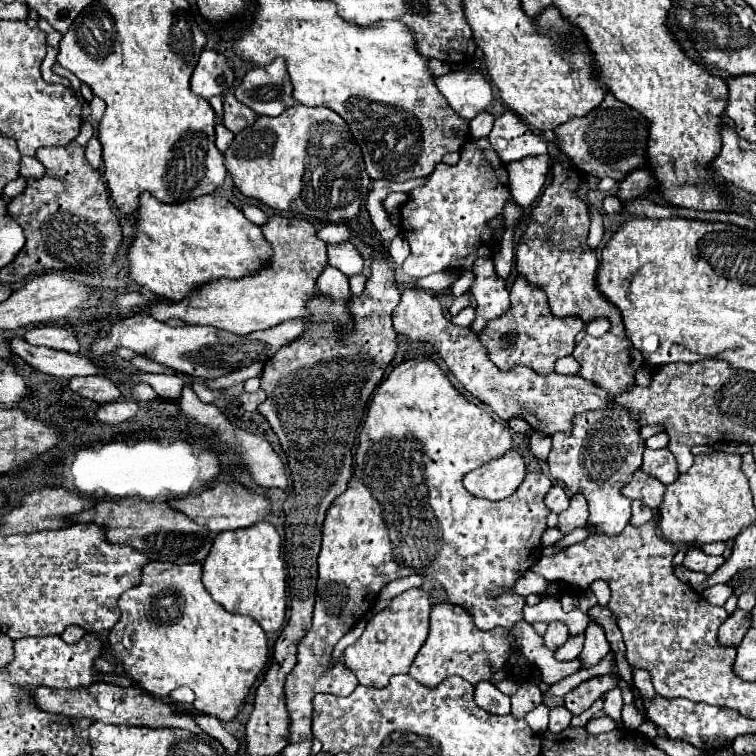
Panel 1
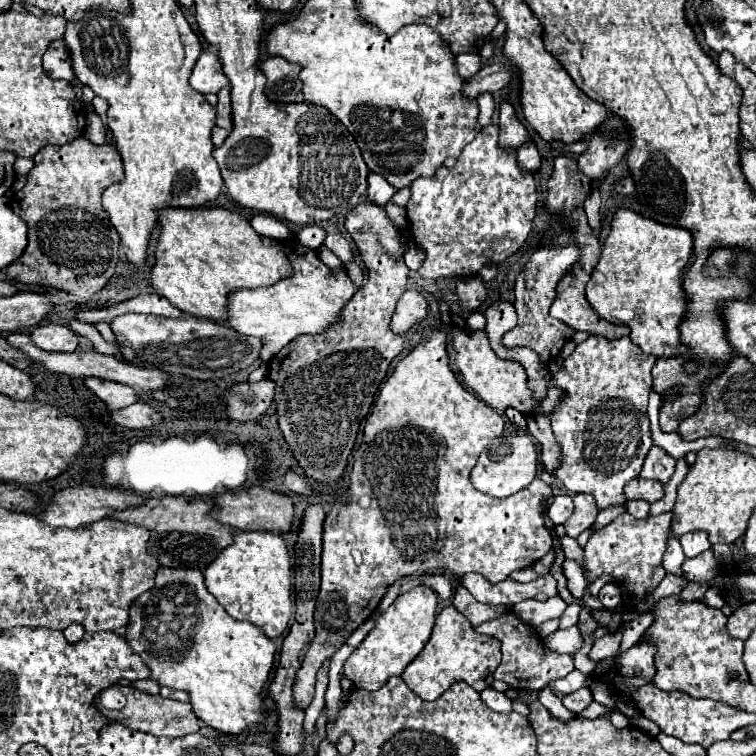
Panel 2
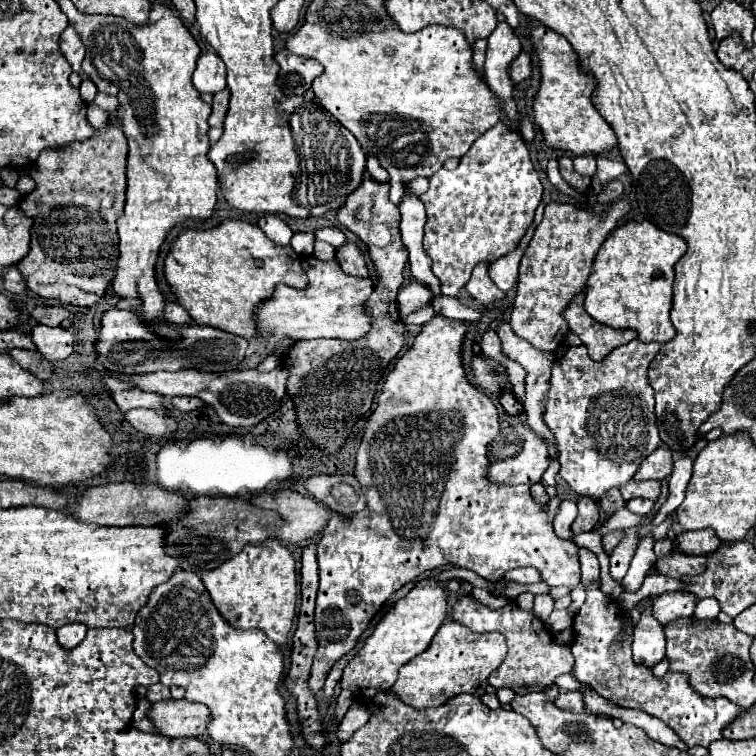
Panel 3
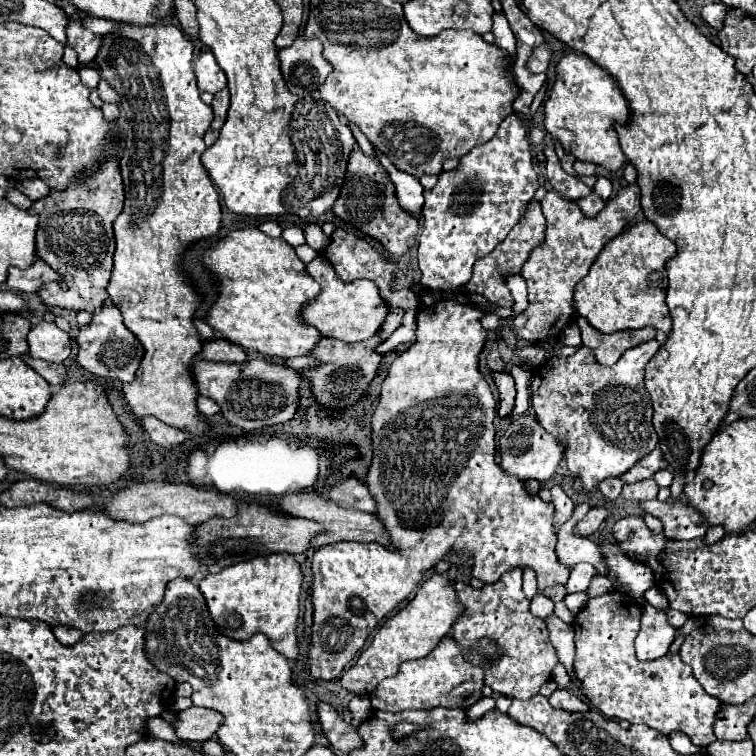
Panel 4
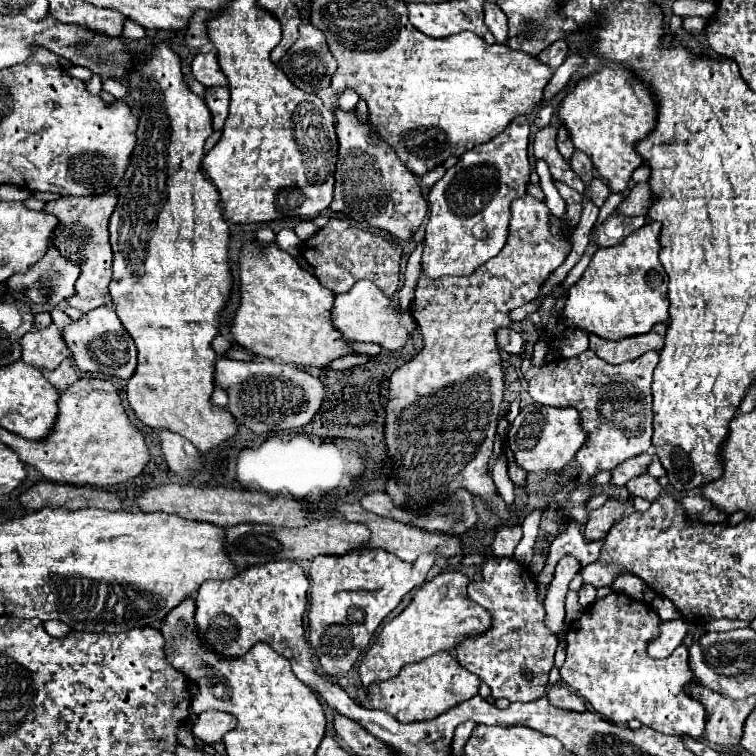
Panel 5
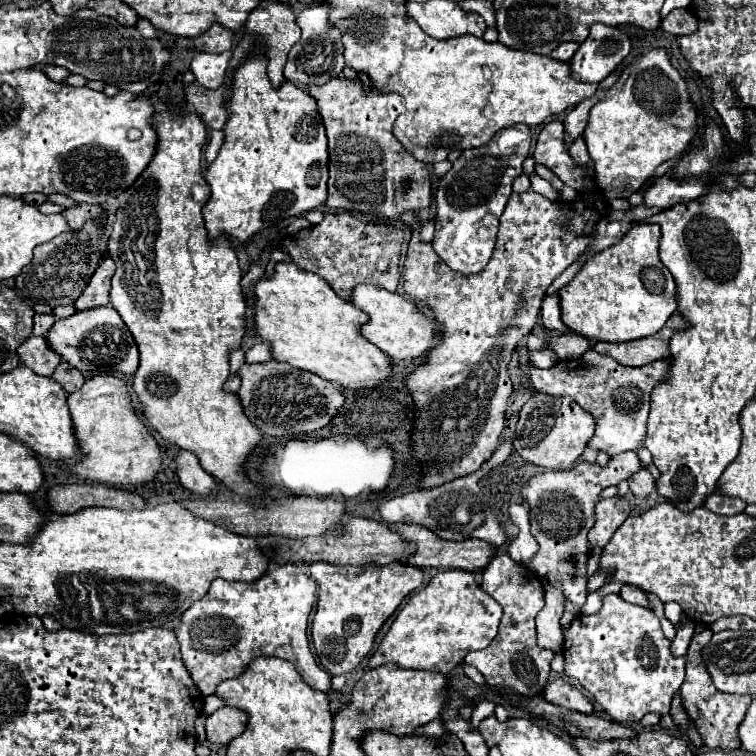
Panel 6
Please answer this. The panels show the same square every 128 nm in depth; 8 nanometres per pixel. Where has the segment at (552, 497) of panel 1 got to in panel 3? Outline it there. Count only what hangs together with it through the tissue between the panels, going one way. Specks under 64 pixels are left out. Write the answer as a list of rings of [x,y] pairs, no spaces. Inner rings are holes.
[[[562,500],[558,510],[556,510],[556,516],[554,516],[554,532],[564,538],[564,540],[570,540],[572,538],[572,532],[570,532],[570,524],[574,522],[574,518],[578,516],[578,510],[576,510],[576,504],[572,500]]]

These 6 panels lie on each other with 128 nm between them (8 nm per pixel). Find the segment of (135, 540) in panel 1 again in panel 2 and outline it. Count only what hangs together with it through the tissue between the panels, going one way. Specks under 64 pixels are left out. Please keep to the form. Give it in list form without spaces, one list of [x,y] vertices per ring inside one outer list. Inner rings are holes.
[[[162,496],[162,498],[148,498],[140,506],[128,506],[120,512],[114,512],[110,518],[144,526],[150,532],[148,552],[158,558],[162,566],[168,568],[196,568],[204,570],[220,550],[232,544],[232,528],[218,524],[214,518],[208,516],[212,510],[212,502],[204,498],[186,500],[184,496]]]

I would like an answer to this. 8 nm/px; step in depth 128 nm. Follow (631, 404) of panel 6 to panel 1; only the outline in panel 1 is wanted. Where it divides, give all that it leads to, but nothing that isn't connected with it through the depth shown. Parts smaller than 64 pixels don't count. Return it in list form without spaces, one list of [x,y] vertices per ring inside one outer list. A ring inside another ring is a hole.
[[[606,334],[606,336],[600,336],[600,338],[592,338],[592,336],[584,336],[572,356],[580,362],[580,376],[584,376],[586,380],[592,380],[596,384],[600,384],[602,388],[606,388],[612,396],[622,392],[622,390],[628,390],[632,384],[634,384],[634,372],[638,366],[642,366],[644,358],[640,356],[640,352],[632,346],[632,342],[624,336],[614,336],[614,334]],[[608,406],[600,412],[584,412],[582,416],[576,416],[572,434],[552,436],[552,450],[548,456],[550,476],[562,482],[570,492],[584,494],[590,512],[590,534],[614,538],[630,520],[630,500],[620,494],[620,488],[642,464],[644,442],[638,436],[638,430],[640,426],[628,420],[626,408]]]

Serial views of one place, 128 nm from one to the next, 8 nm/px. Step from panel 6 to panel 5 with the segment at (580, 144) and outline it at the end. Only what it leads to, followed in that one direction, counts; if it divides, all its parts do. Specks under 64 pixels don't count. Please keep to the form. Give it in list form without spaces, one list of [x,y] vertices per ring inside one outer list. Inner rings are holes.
[[[574,152],[572,160],[570,160],[570,166],[584,180],[584,184],[588,184],[594,178],[594,166],[588,160],[588,156],[584,156],[584,152]]]

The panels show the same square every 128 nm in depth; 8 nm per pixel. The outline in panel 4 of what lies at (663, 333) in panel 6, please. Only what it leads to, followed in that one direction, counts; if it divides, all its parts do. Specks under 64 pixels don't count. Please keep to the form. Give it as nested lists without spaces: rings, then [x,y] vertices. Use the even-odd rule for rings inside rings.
[[[576,318],[578,326],[580,326],[580,332],[582,332],[582,344],[588,346],[596,360],[602,364],[602,366],[612,366],[616,364],[616,360],[620,358],[620,354],[636,344],[642,344],[642,342],[648,342],[656,336],[656,330],[652,328],[644,328],[644,330],[620,330],[620,332],[614,332],[614,334],[604,334],[596,328],[590,326],[590,322],[586,318]]]

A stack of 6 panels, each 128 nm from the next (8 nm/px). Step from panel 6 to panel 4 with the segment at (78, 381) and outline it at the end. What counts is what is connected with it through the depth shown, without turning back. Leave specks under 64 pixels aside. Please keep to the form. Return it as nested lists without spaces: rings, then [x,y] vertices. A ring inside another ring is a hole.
[[[26,358],[24,360],[32,370],[36,370],[50,386],[56,386],[56,384],[62,384],[64,378],[66,378],[66,366],[64,364],[52,364],[52,362],[46,362],[46,360],[36,360],[36,358]]]

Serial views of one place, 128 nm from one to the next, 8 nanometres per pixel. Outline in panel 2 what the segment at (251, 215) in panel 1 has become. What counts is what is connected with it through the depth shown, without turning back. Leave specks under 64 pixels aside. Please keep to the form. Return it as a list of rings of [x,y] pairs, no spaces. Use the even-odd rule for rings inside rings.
[[[256,214],[256,216],[250,220],[250,224],[252,224],[252,228],[254,228],[258,234],[264,234],[264,236],[274,238],[274,240],[282,240],[284,236],[290,234],[290,228],[288,228],[282,220],[274,218],[274,216],[270,216],[270,214]]]

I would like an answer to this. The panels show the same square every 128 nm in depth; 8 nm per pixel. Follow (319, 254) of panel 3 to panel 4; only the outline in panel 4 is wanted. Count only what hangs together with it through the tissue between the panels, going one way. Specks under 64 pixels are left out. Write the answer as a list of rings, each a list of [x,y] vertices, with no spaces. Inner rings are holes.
[[[316,224],[304,226],[304,234],[306,234],[306,244],[312,246],[318,254],[322,254],[324,248],[330,244],[330,238],[324,236],[324,232],[320,232],[320,226],[316,226]]]

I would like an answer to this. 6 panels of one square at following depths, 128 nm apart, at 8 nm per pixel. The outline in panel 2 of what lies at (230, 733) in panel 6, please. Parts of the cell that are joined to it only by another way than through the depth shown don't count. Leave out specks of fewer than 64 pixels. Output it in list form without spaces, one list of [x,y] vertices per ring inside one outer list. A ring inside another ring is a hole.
[[[112,686],[100,693],[94,700],[96,708],[110,720],[110,722],[120,722],[122,726],[148,732],[154,736],[168,736],[168,738],[178,738],[186,736],[192,732],[200,730],[198,716],[192,712],[192,706],[188,702],[178,702],[178,700],[168,700],[162,696],[152,696],[146,692],[140,692],[136,688],[128,686]]]

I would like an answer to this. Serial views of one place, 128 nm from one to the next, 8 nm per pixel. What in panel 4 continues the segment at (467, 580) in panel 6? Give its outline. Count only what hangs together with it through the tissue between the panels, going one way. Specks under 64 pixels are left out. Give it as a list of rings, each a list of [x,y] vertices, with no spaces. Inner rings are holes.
[[[444,576],[428,578],[418,588],[416,596],[378,628],[370,646],[360,652],[356,664],[350,666],[342,674],[342,678],[340,678],[342,688],[346,688],[348,692],[354,692],[354,694],[366,694],[366,696],[372,694],[384,678],[396,676],[402,660],[406,662],[406,660],[416,660],[416,658],[428,656],[434,650],[434,646],[440,642],[440,638],[450,632],[450,628],[460,612],[462,612],[462,606],[456,600],[452,582]]]

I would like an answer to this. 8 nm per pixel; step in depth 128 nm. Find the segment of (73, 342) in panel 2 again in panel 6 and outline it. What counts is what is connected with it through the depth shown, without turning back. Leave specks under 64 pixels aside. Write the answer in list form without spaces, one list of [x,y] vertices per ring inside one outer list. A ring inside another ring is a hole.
[[[30,336],[18,346],[20,364],[28,366],[30,370],[38,372],[40,376],[52,376],[56,366],[60,364],[58,352],[48,346],[44,336]]]

